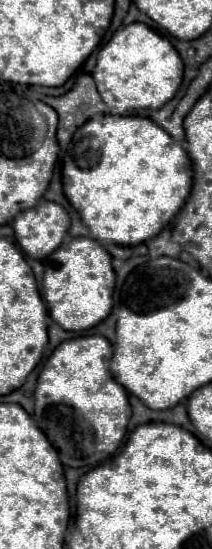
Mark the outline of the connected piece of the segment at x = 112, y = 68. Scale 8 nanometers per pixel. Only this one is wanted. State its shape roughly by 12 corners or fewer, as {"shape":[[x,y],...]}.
{"shape":[[145,23],[121,27],[93,77],[117,113],[161,107],[183,61]]}

